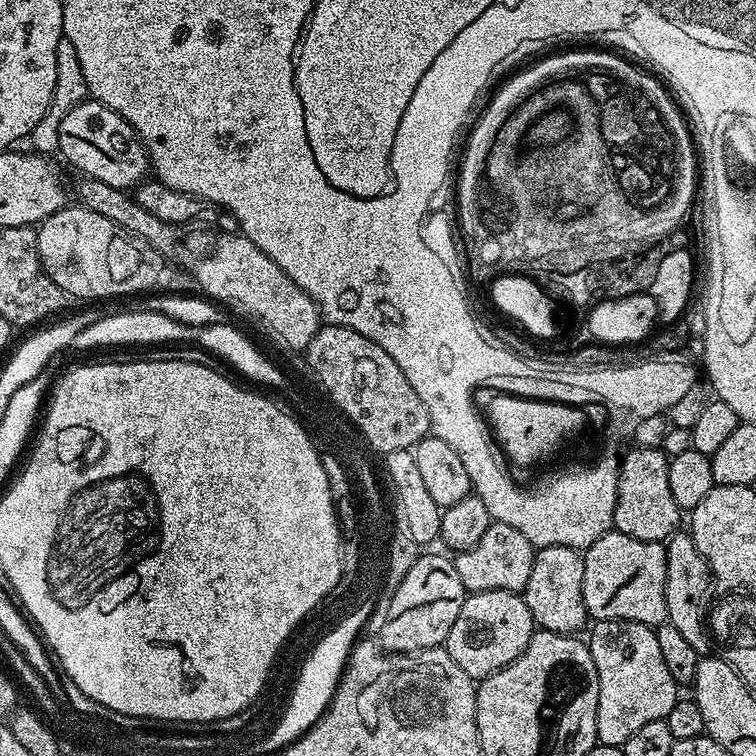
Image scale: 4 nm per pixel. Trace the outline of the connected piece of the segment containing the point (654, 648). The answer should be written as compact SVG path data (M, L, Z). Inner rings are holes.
M598 620L591 625L592 640L587 646L592 652L594 666L598 670L598 710L596 721L598 730L596 738L600 744L622 746L630 734L634 734L646 722L654 722L668 717L674 710L678 699L678 685L670 678L670 670L666 670L666 662L662 659L655 631L647 624L630 622L629 620Z

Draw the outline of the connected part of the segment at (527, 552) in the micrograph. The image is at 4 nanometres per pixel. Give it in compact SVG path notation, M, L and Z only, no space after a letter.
M492 523L478 538L478 542L469 552L455 553L454 563L458 578L462 578L465 593L471 594L482 590L506 590L523 593L530 578L530 566L534 566L537 549L514 526Z

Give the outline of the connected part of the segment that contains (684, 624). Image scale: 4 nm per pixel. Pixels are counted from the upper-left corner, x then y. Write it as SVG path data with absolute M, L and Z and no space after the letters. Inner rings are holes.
M680 530L668 537L666 547L666 610L667 623L673 624L694 650L701 654L709 651L710 601L713 599L714 577L706 558L698 550L687 531Z

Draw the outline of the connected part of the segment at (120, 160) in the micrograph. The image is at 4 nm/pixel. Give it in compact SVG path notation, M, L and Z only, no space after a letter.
M91 98L84 99L62 118L58 130L59 155L64 155L88 180L106 182L125 190L135 189L150 172L150 161L144 143L114 110Z

